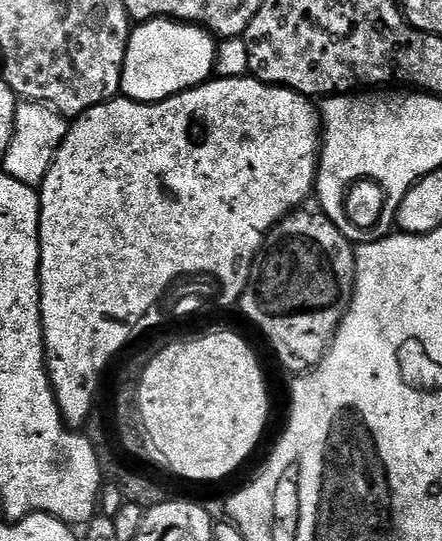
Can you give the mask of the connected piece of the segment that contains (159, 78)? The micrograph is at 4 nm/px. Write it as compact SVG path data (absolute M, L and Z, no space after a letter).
M158 18L138 23L130 31L127 42L127 54L123 62L121 75L121 92L126 100L138 100L141 104L157 104L186 92L188 88L197 88L214 75L217 63L218 41L206 32L200 24L187 24L179 20Z

